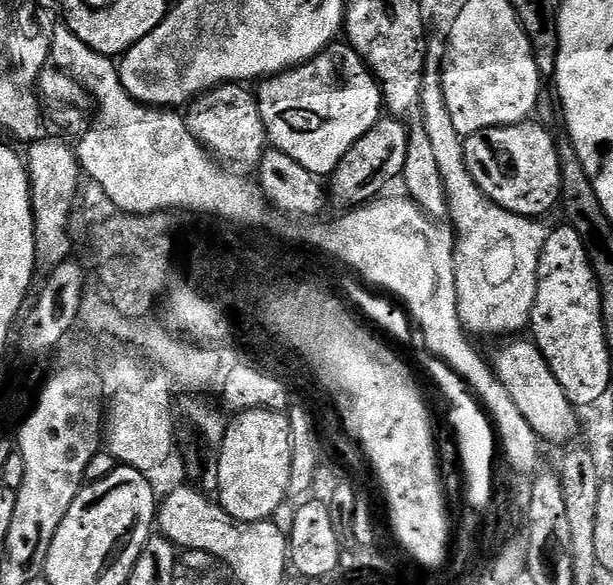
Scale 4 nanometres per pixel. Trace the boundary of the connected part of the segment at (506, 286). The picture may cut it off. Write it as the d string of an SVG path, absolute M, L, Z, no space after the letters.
M444 41L432 42L427 46L427 53L425 56L425 74L423 76L423 84L421 85L421 124L425 127L427 132L427 140L431 140L431 149L435 155L435 161L439 167L439 176L443 176L443 188L445 189L445 199L447 200L447 208L449 209L447 215L447 222L453 225L452 233L455 235L453 242L453 267L455 268L455 292L457 293L457 303L459 304L459 320L461 325L465 327L470 335L482 334L483 337L489 338L492 334L509 334L505 336L517 336L521 329L526 329L529 326L529 317L533 311L535 304L535 292L537 291L537 273L539 272L539 260L543 252L543 244L547 237L546 227L541 227L540 221L532 218L524 218L518 214L512 214L510 210L504 210L499 204L495 204L482 192L475 184L473 174L467 172L467 164L465 163L465 143L463 137L455 130L455 126L451 122L451 115L447 110L447 102L444 100L443 84L441 83L442 62L445 59L445 45Z

